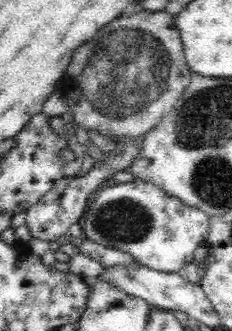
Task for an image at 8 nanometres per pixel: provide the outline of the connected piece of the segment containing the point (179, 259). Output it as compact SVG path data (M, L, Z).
M135 180L130 183L113 182L109 188L96 192L80 218L80 224L83 237L127 253L133 261L152 269L176 273L194 261L198 247L206 245L210 219L206 212L169 197L150 182Z

